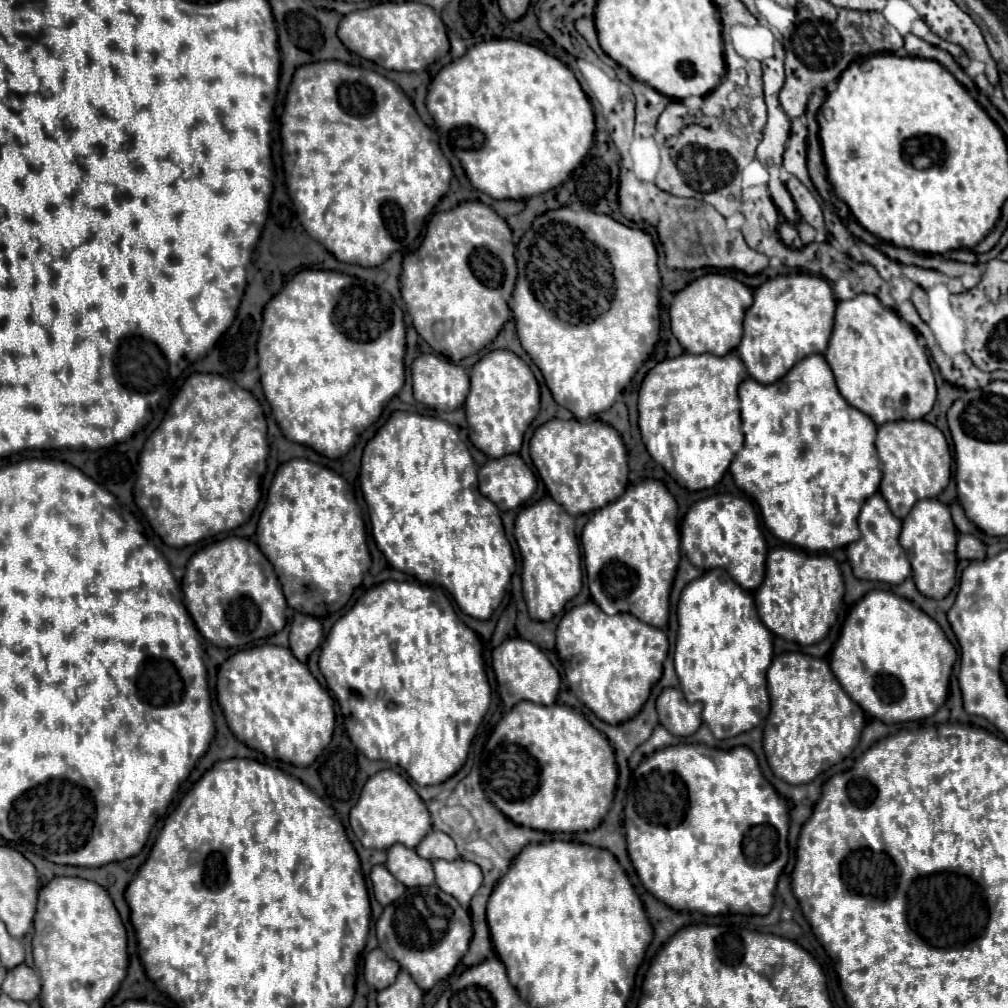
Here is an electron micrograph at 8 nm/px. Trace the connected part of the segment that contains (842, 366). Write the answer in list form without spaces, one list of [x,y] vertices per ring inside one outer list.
[[[871,294],[837,302],[835,326],[825,358],[845,402],[867,414],[877,426],[895,420],[921,420],[935,404],[937,386],[917,332],[893,310],[883,308]]]

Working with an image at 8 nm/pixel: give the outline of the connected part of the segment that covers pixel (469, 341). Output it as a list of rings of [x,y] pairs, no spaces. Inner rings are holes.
[[[463,202],[449,212],[433,214],[427,224],[427,234],[421,248],[415,254],[405,256],[401,296],[419,336],[437,354],[443,354],[451,362],[459,362],[493,342],[503,324],[511,318],[509,298],[513,294],[515,280],[517,262],[511,228],[493,208],[481,202]]]

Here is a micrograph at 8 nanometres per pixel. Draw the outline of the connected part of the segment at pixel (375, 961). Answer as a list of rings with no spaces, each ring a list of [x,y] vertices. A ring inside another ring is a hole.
[[[381,948],[371,950],[365,958],[365,980],[375,990],[383,990],[383,988],[391,986],[395,982],[399,970],[401,970],[399,964],[395,964],[395,960],[387,958],[387,954]]]

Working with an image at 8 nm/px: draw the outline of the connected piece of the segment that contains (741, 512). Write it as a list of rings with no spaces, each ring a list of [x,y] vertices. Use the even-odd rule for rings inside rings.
[[[717,494],[699,500],[681,526],[681,550],[689,562],[701,570],[723,568],[745,590],[757,590],[765,576],[767,544],[759,528],[759,518],[749,500],[733,494]]]

